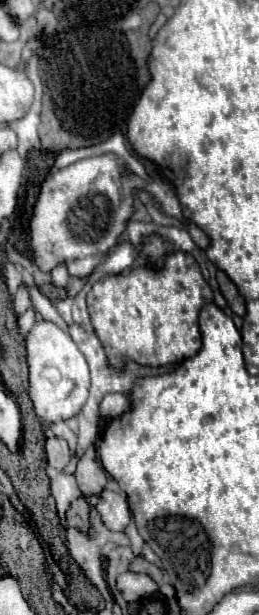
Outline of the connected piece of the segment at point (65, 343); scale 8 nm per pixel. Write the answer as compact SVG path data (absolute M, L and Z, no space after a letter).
M50 321L36 323L26 335L26 359L28 359L30 399L36 415L44 423L66 421L74 417L88 399L90 373L88 363L72 337Z

